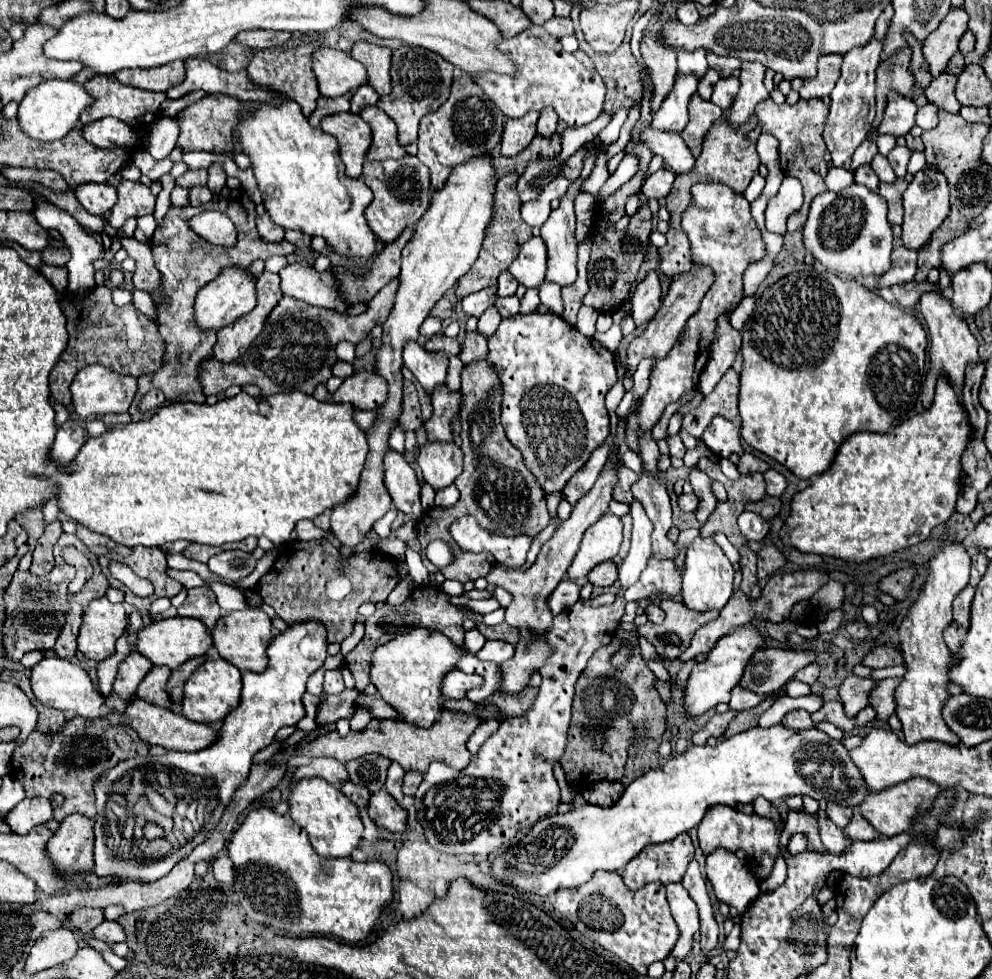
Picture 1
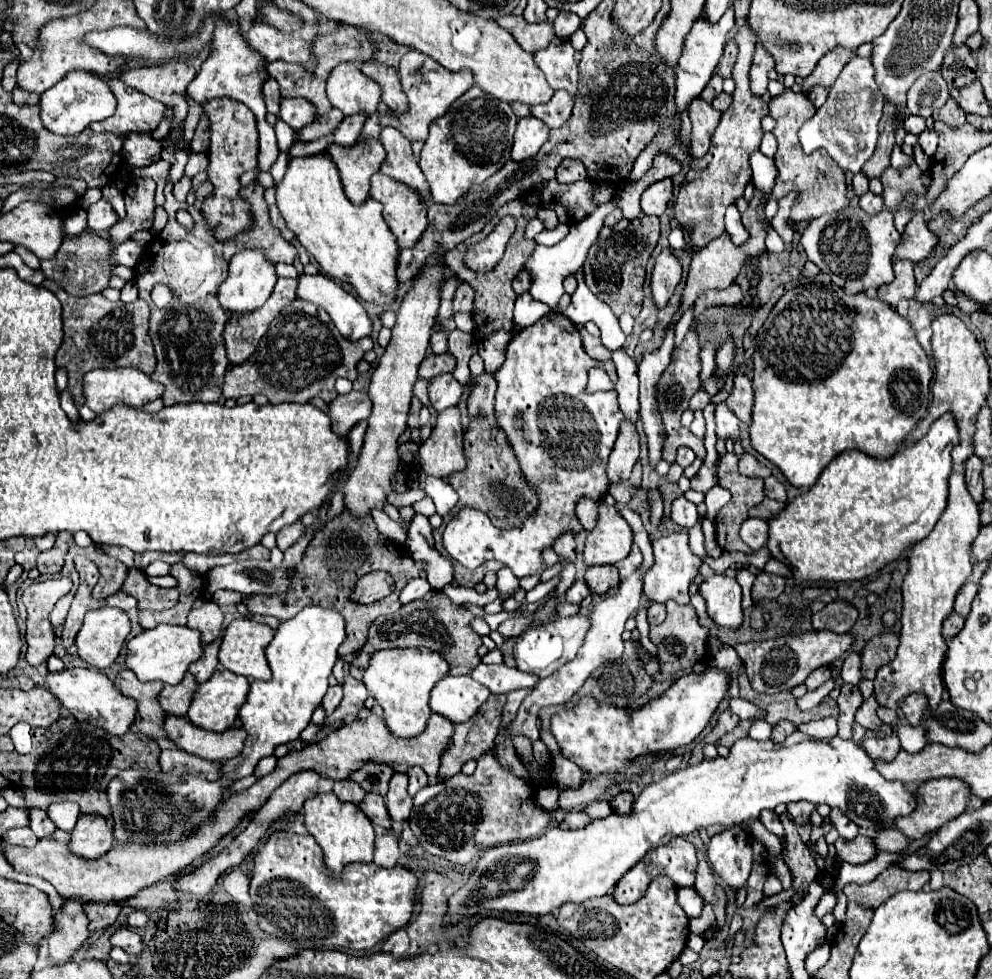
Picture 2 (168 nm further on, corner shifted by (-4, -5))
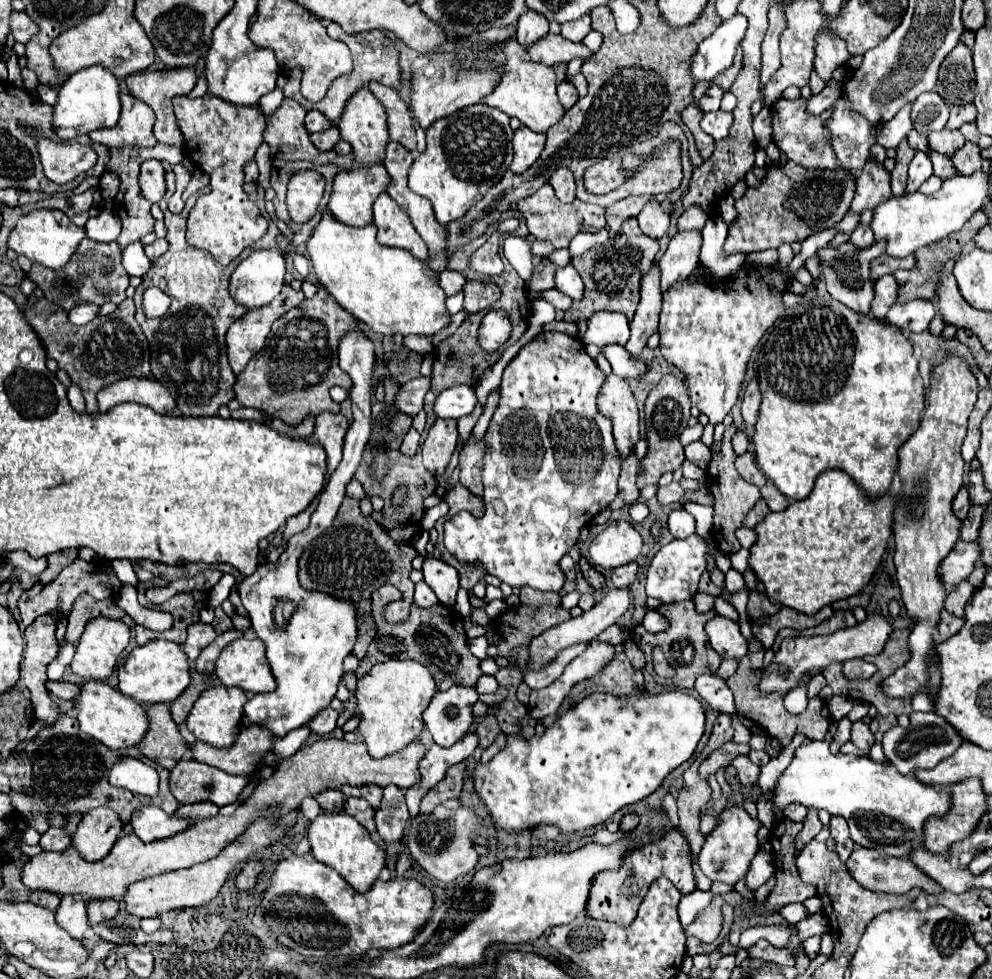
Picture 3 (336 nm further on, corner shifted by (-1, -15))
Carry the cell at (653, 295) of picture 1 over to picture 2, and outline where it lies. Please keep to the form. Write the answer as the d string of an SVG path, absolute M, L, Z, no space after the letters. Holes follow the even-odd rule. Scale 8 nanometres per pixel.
M664 248L660 256L656 258L654 270L652 270L652 294L658 308L664 308L674 294L674 288L682 280L682 262L674 256L672 248Z

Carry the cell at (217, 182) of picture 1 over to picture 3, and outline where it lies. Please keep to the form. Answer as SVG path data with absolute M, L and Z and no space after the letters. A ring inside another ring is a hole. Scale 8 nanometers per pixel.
M211 94L195 100L175 96L173 106L177 124L185 138L185 156L211 178L211 192L198 198L197 204L189 212L187 242L195 248L211 252L219 264L227 266L241 254L243 248L255 244L267 232L267 220L243 192L243 168L255 160L255 152L263 142L265 118L259 106L233 106Z

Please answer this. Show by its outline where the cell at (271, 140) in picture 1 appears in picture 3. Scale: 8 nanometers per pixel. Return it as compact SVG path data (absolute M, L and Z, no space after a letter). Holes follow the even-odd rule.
M323 210L319 224L307 240L307 254L325 290L373 332L387 336L397 332L403 336L433 336L449 324L451 316L445 308L445 292L437 284L439 274L405 250L377 244L373 222L365 228L353 228L341 224L329 210Z

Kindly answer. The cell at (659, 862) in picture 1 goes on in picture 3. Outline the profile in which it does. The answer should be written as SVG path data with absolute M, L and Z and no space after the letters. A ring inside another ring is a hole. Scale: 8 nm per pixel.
M677 828L669 830L661 840L645 844L643 848L637 848L631 856L625 858L625 864L621 866L619 872L597 874L593 878L593 886L589 892L589 916L629 926L637 916L637 908L645 898L649 884L659 876L669 878L675 884L675 888L681 890L683 894L689 894L695 890L689 846Z

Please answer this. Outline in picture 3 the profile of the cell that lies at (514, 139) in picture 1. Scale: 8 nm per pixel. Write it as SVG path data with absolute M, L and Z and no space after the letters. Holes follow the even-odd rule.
M525 126L515 130L515 136L513 136L515 154L513 154L511 170L515 174L523 174L539 158L543 148L545 148L545 134L533 132Z

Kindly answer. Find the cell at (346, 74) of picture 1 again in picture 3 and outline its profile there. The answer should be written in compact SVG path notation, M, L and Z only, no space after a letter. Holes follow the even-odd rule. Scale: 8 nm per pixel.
M359 88L345 104L345 112L341 114L341 120L337 122L341 138L347 140L357 156L357 162L363 166L371 166L377 162L383 162L385 156L385 144L389 140L387 134L387 116L381 106L381 102L375 100L375 96L369 92L369 88Z

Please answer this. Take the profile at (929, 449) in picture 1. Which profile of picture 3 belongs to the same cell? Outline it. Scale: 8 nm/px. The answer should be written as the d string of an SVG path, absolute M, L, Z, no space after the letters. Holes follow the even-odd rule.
M825 470L817 478L813 492L805 500L791 502L785 510L771 512L761 524L757 524L755 532L759 538L751 548L749 566L765 584L765 592L773 602L779 602L787 608L795 608L811 616L835 600L857 594L871 580L887 550L887 538L893 530L893 512L899 504L907 504L907 510L913 518L923 516L925 506L923 494L919 492L915 492L911 498L897 498L891 492L887 492L885 496L871 500L847 472Z

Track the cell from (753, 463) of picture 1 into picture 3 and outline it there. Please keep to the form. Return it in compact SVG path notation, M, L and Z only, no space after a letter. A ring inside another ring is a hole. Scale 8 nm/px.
M747 452L747 454L743 454L743 456L737 456L737 460L735 460L735 468L737 468L737 472L739 472L739 476L745 480L745 482L751 482L751 484L755 484L755 486L765 486L765 482L767 482L767 478L763 476L763 472L755 466L755 462L753 462L753 456Z

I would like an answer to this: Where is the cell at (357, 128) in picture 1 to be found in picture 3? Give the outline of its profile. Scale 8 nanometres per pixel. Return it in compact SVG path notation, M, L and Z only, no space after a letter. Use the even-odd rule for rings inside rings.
M383 164L343 170L333 180L333 192L327 208L343 224L365 226L373 220L371 206L375 198L385 192L387 184L389 174Z

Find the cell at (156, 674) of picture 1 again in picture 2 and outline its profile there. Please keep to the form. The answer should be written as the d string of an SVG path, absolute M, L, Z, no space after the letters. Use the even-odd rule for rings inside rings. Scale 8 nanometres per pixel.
M188 672L186 678L184 678L184 682L180 682L180 686L166 686L160 692L160 704L164 706L164 710L168 714L186 716L196 688L198 688L198 684L196 684L194 676Z

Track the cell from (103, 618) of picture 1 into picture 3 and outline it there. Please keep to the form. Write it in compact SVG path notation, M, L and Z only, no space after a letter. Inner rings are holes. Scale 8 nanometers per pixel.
M93 618L79 638L71 668L85 680L105 680L113 674L119 654L129 644L131 630L123 620Z

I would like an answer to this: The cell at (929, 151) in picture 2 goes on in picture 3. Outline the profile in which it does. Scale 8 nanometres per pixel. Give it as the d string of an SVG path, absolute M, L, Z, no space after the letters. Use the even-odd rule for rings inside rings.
M915 152L915 158L909 164L909 186L907 192L919 190L919 186L933 174L933 164L929 152Z

